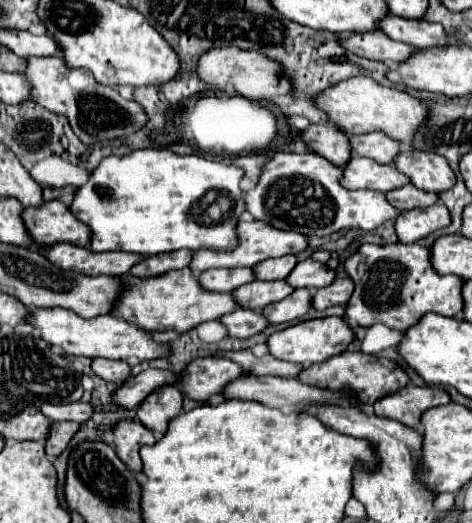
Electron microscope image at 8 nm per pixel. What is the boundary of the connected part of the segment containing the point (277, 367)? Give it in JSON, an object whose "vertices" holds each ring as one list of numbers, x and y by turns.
{"vertices":[[251,350,219,352,219,356,225,356,225,358,233,360,233,362,239,362,247,374,255,374,255,376,265,376,265,374,273,374,273,376,299,376,303,372,303,364,281,362,281,360,273,358,271,354,263,356,263,358,257,358,257,356,253,356]]}

